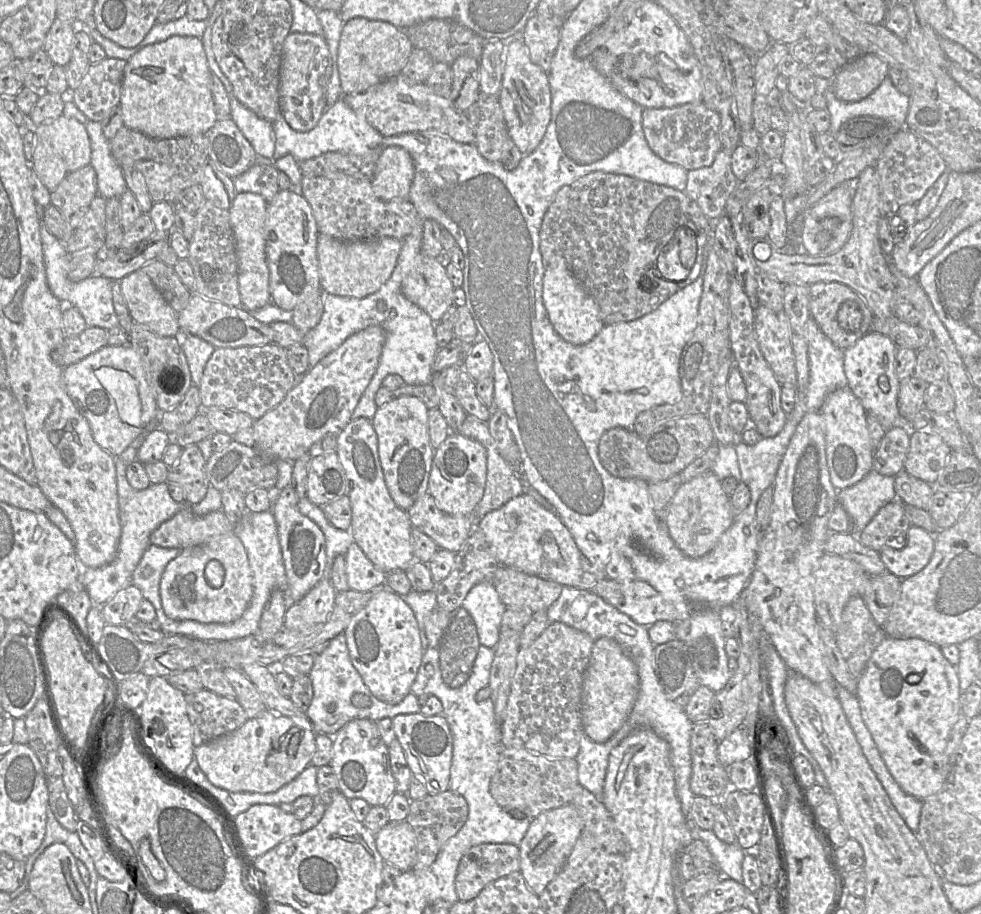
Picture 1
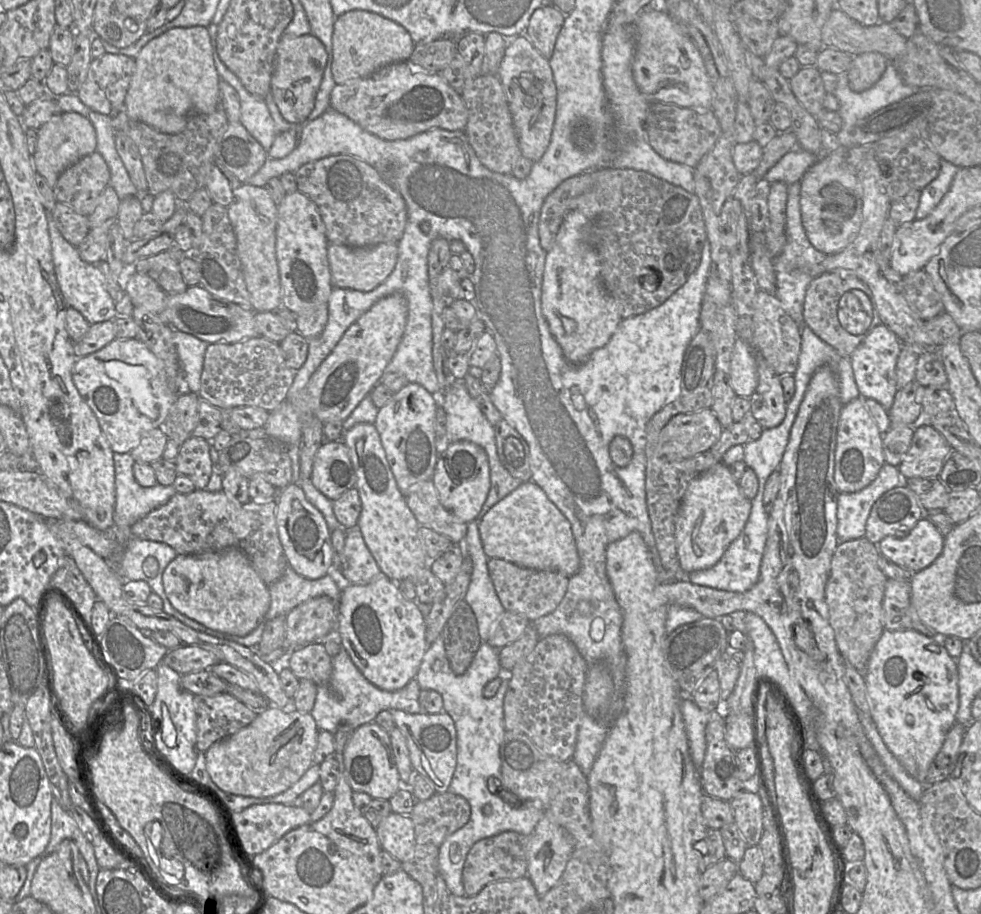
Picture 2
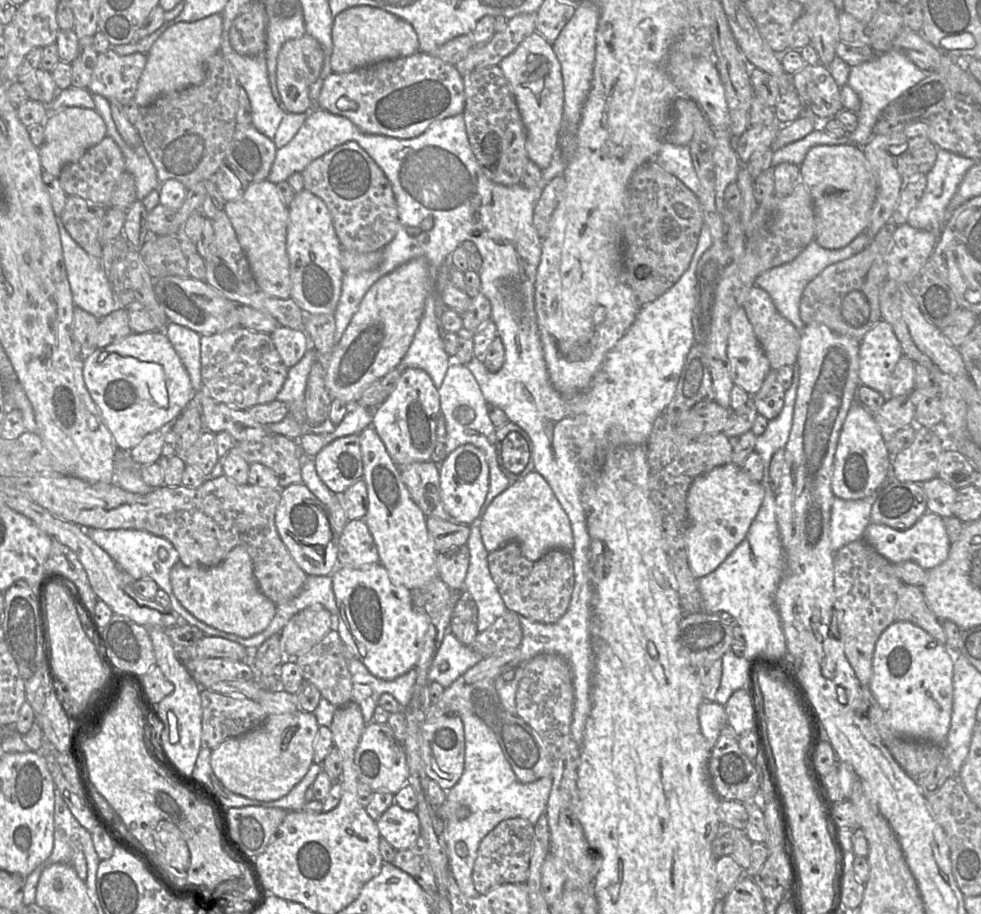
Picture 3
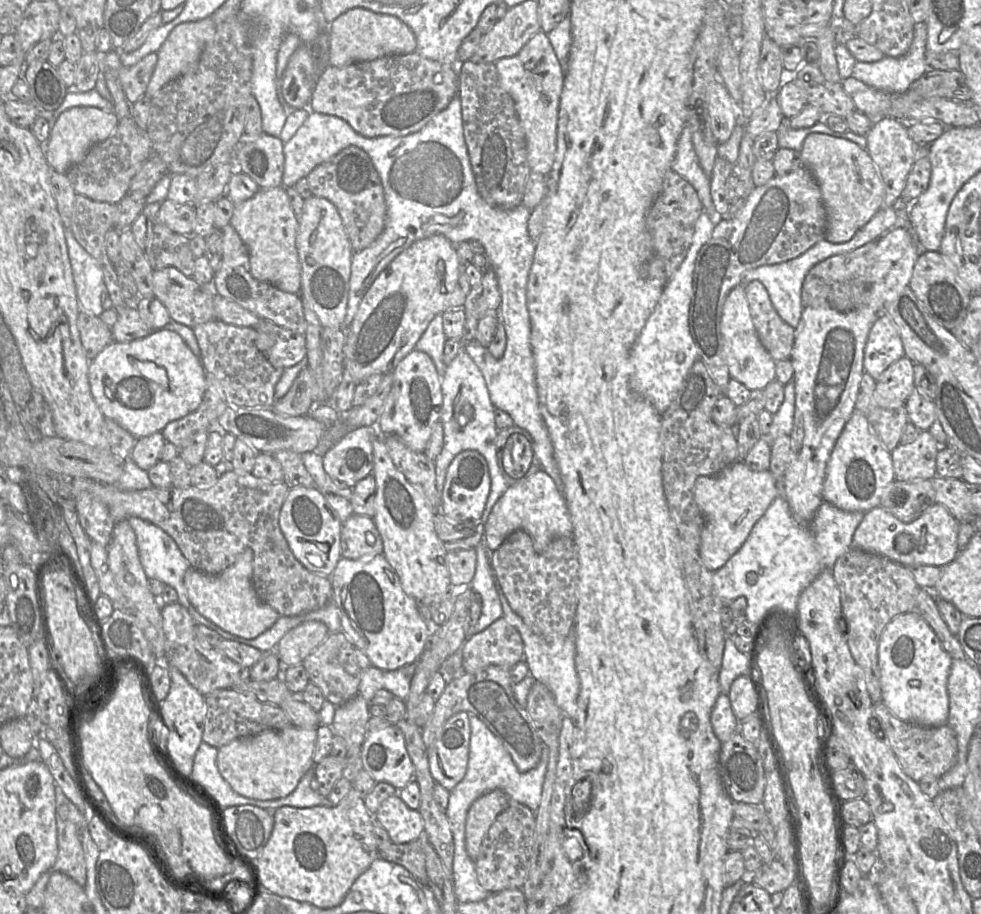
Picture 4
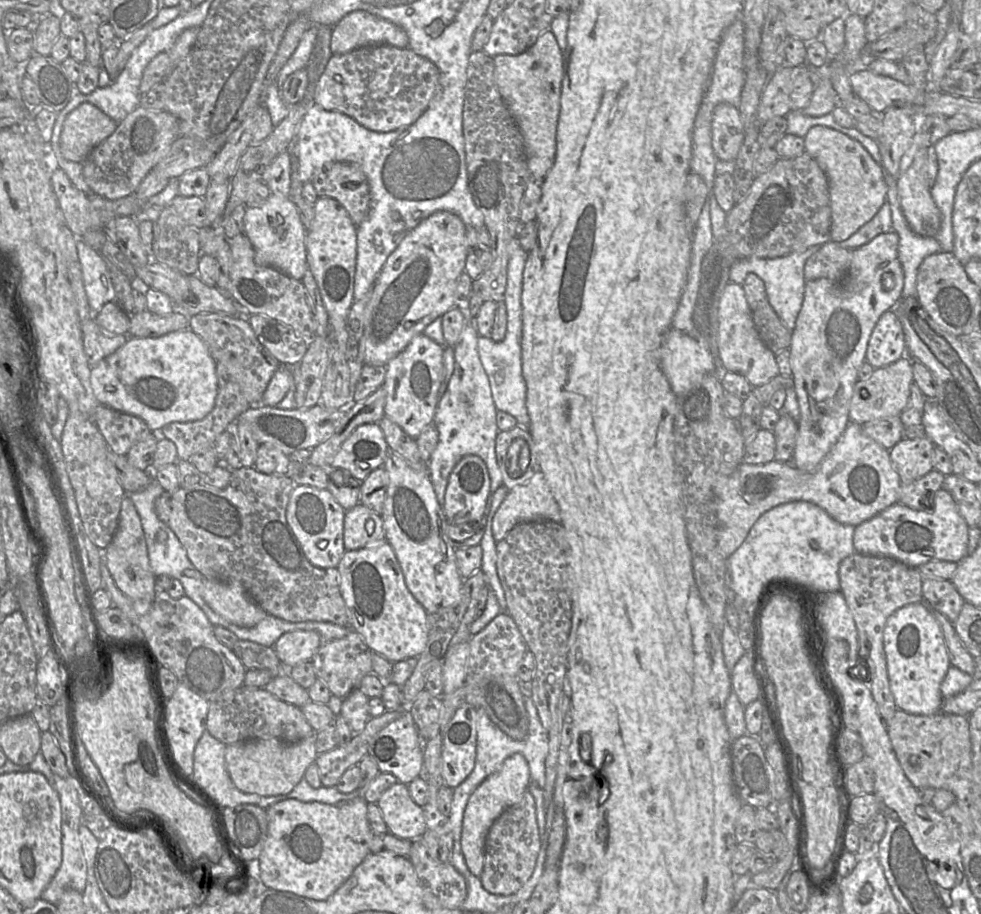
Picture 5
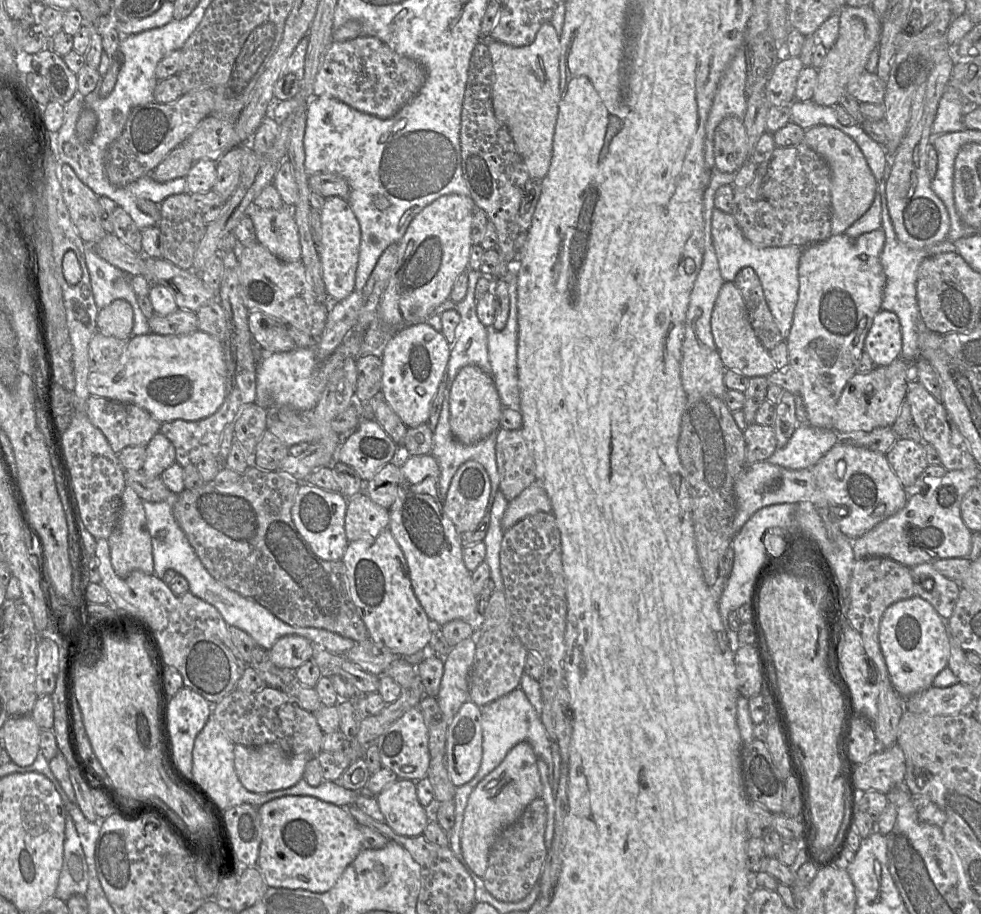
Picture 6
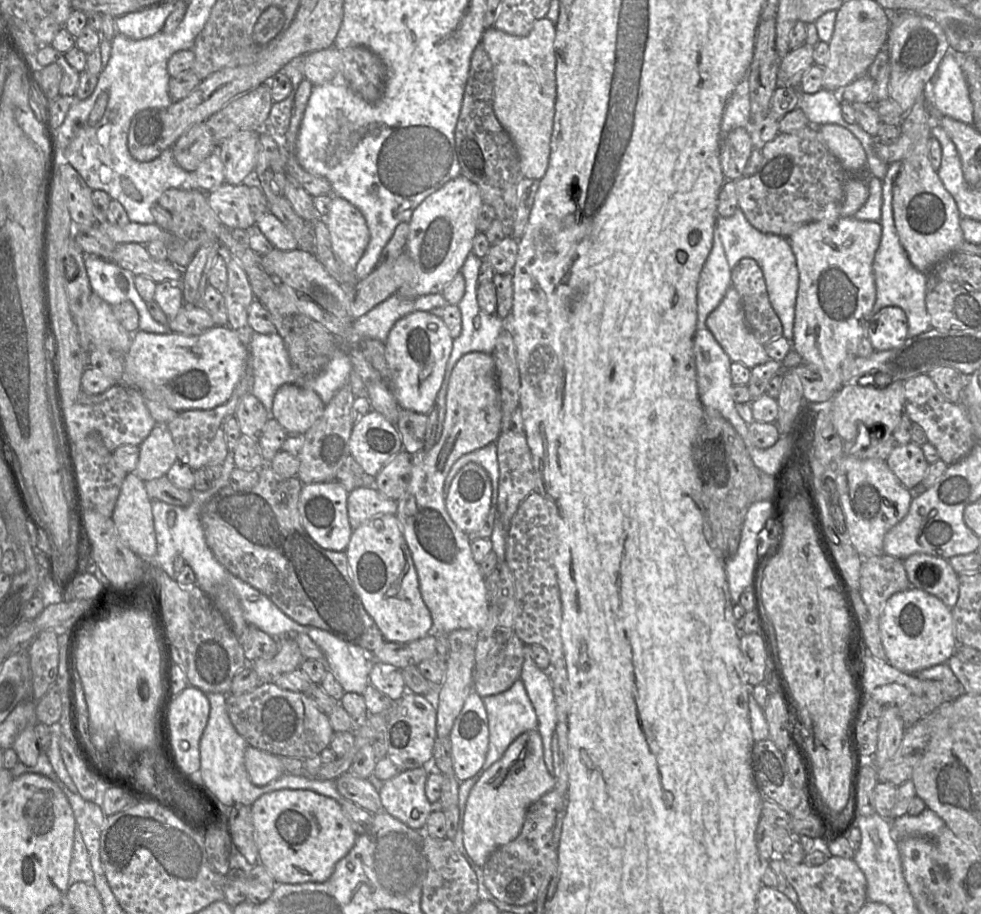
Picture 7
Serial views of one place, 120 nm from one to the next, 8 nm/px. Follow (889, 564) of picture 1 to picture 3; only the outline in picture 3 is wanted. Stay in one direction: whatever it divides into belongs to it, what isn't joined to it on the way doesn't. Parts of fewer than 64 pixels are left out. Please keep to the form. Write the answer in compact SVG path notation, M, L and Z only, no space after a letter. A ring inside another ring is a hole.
M926 511L907 530L896 530L887 525L870 523L864 531L863 539L892 564L912 561L926 571L932 570L947 560L951 545L944 519L930 511Z

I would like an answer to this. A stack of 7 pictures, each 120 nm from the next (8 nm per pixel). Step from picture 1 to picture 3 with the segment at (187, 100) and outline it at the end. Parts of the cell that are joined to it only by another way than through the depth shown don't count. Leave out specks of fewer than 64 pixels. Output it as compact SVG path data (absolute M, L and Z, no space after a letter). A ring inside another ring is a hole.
M222 13L195 22L180 22L165 30L146 54L146 65L133 98L136 104L147 107L161 95L203 83L207 73L207 60L219 51L222 30Z

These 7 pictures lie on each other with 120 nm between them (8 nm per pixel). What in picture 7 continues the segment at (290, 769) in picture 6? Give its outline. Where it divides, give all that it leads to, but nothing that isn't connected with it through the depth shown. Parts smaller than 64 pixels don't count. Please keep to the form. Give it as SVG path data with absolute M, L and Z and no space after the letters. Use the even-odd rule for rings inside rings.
M249 745L244 751L244 764L251 782L256 786L267 785L286 772L280 756Z

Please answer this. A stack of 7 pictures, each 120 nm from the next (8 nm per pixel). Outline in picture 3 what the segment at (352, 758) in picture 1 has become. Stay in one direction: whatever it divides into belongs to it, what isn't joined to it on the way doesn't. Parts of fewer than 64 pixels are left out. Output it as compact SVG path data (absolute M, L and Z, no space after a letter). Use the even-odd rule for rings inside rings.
M388 724L366 725L354 754L358 783L368 784L374 792L396 794L408 781L409 768L402 743L398 742Z

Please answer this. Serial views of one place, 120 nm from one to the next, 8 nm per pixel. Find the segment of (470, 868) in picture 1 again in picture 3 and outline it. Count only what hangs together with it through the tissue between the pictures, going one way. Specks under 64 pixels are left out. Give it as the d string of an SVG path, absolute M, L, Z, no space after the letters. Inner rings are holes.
M509 818L500 822L480 843L474 862L472 879L478 895L507 883L524 884L528 877L534 843L534 825L524 818Z

